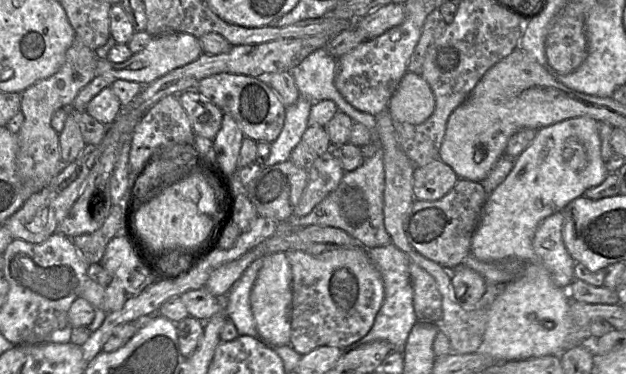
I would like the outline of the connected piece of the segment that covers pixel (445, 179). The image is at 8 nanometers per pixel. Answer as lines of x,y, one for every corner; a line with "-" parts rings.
436,159
415,167
413,171
413,193
417,200
438,200
446,195
458,181
454,170

